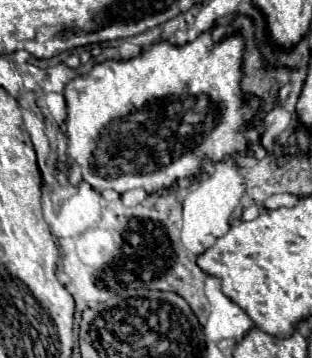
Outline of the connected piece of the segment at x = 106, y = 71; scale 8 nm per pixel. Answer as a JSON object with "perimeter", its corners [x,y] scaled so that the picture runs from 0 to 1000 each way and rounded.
{"perimeter":[[[657,87],[644,103],[631,103],[619,120],[599,120],[599,126],[580,126],[580,131],[561,131],[535,115],[516,115],[516,120],[497,120],[484,137],[458,137],[452,154],[439,154],[433,165],[413,165],[413,170],[337,170],[324,182],[304,182],[298,198],[285,209],[260,209],[260,215],[240,215],[234,226],[215,232],[208,243],[208,277],[215,277],[215,316],[221,316],[221,332],[215,332],[215,444],[221,450],[247,450],[266,472],[266,500],[311,534],[330,534],[330,528],[362,528],[375,539],[401,539],[413,528],[433,528],[433,522],[458,522],[471,539],[490,539],[503,528],[542,528],[554,522],[567,506],[593,500],[593,494],[612,494],[619,483],[638,483],[644,478],[644,439],[651,433],[670,433],[676,439],[676,455],[696,455],[696,450],[715,450],[715,433],[772,433],[785,427],[785,411],[804,411],[804,399],[785,388],[785,344],[824,316],[837,282],[824,271],[804,271],[804,282],[785,288],[785,265],[772,260],[766,249],[766,226],[772,226],[772,159],[779,159],[779,103],[772,98],[753,98],[753,103],[728,103],[702,120],[683,120],[676,109],[676,87]]]}

